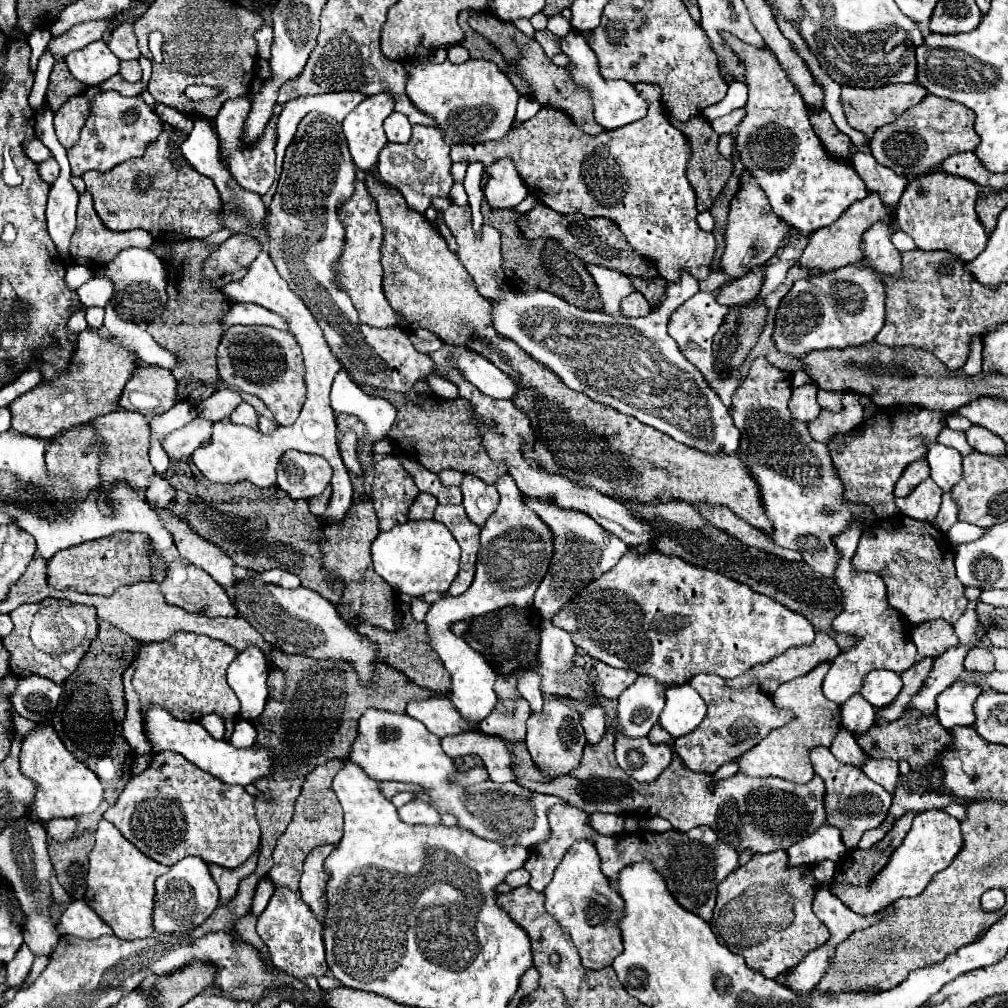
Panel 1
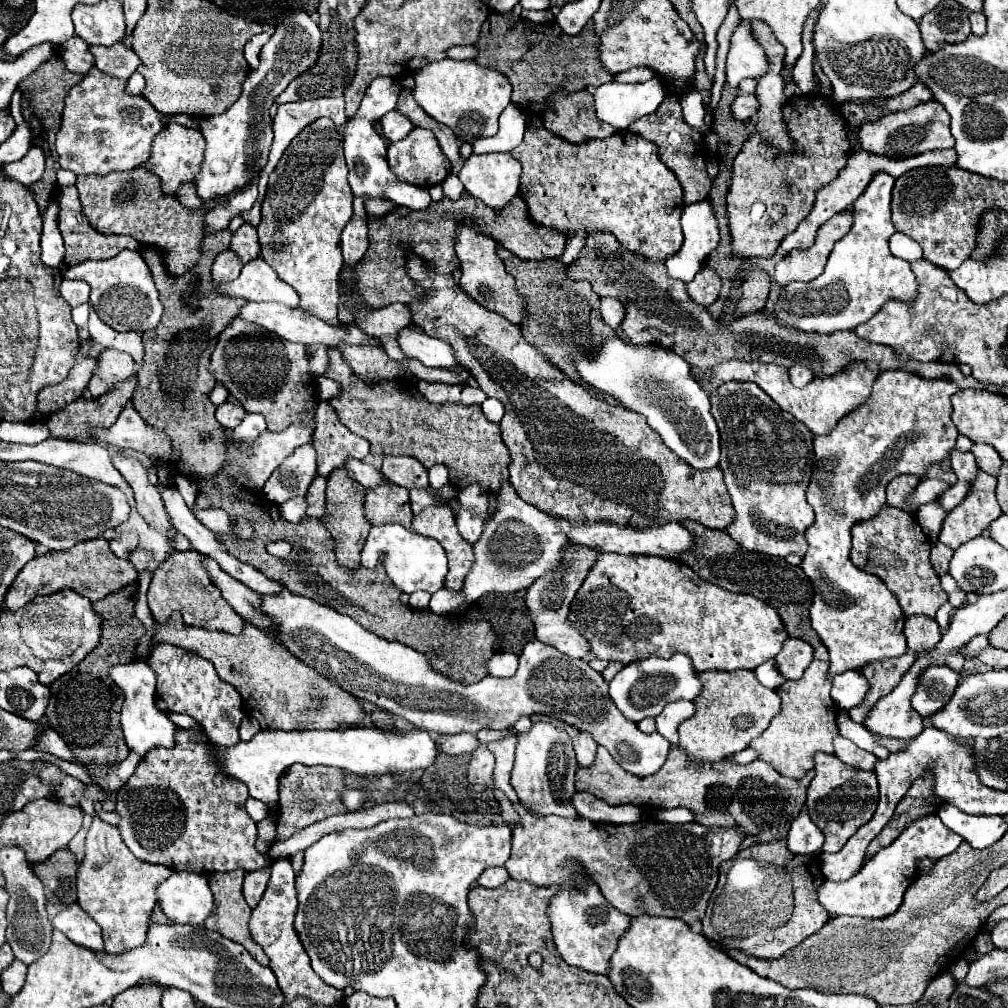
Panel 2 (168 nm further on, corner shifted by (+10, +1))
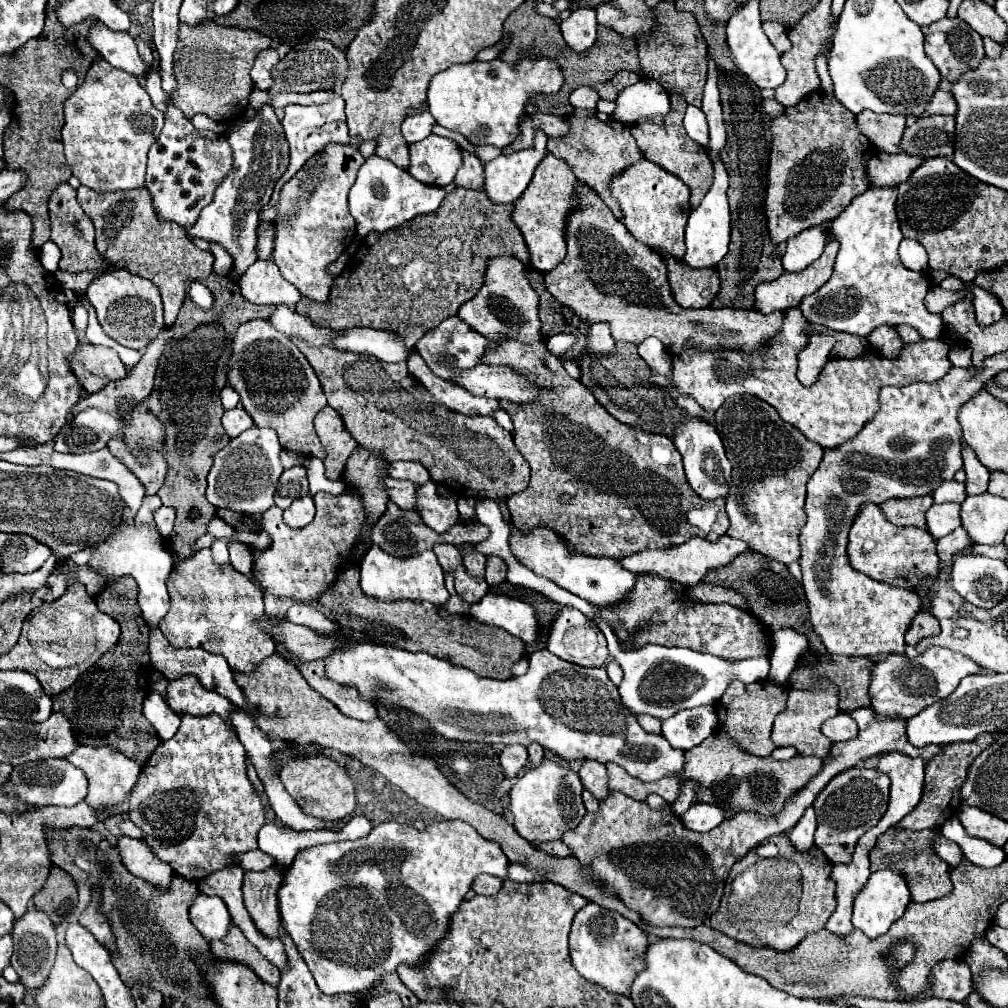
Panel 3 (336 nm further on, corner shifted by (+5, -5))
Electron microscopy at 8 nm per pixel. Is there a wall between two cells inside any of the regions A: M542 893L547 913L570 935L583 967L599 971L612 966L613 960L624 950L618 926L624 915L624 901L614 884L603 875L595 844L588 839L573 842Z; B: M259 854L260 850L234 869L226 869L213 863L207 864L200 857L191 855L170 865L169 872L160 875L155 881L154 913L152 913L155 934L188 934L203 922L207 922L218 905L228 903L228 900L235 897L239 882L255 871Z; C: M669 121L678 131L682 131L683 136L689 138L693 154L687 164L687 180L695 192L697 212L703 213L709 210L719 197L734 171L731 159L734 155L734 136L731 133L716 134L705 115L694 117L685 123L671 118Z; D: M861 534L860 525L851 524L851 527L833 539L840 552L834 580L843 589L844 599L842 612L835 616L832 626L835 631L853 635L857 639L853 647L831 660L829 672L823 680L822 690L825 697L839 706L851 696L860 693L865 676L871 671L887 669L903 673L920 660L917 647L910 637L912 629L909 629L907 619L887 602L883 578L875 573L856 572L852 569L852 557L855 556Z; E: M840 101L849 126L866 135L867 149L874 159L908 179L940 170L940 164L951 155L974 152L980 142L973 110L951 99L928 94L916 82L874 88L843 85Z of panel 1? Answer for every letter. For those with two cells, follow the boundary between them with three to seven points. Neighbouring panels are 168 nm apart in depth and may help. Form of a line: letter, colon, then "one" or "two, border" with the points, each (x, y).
A: one
B: two, border (208, 864), (208, 871), (218, 888), (220, 903)
C: two, border (719, 135), (716, 149), (726, 158), (730, 159)
D: one
E: two, border (927, 94), (893, 120), (887, 124), (882, 124), (871, 135), (870, 142)

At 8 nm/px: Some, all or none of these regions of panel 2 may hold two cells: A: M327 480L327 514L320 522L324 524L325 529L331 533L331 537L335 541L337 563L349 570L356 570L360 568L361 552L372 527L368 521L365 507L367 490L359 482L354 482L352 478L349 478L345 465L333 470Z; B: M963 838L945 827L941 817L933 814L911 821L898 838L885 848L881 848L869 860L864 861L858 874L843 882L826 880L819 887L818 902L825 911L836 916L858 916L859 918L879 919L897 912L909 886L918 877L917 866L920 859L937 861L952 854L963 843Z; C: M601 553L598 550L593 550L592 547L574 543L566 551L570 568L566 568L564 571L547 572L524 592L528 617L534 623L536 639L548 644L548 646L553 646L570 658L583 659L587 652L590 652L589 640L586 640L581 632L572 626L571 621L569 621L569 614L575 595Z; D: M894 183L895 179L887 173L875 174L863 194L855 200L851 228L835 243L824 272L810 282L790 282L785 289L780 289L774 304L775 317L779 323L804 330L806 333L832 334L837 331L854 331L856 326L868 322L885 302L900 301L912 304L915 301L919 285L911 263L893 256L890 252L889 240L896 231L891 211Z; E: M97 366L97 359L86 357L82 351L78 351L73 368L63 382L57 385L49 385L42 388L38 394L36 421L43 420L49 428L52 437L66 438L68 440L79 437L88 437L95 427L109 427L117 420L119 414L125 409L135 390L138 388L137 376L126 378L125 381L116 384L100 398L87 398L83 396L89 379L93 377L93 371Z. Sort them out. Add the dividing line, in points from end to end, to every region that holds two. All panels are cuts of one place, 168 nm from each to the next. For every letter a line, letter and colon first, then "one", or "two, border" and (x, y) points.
A: one
B: one
C: one
D: one
E: two, border (82, 395), (60, 407), (55, 412), (50, 413), (43, 420)

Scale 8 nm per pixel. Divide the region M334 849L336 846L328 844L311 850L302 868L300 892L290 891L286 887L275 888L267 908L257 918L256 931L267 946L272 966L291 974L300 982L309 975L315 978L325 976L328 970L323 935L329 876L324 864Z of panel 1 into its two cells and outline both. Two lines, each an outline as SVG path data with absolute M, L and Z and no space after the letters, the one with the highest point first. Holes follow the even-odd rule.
M328 844L311 850L304 862L300 878L300 897L321 924L324 924L328 909L326 889L329 876L324 870L324 864L334 849L336 846Z
M286 887L275 888L267 908L257 918L256 931L267 946L272 966L291 974L300 982L309 975L315 978L326 975L324 924L317 920L317 916L300 897L300 892L290 891Z

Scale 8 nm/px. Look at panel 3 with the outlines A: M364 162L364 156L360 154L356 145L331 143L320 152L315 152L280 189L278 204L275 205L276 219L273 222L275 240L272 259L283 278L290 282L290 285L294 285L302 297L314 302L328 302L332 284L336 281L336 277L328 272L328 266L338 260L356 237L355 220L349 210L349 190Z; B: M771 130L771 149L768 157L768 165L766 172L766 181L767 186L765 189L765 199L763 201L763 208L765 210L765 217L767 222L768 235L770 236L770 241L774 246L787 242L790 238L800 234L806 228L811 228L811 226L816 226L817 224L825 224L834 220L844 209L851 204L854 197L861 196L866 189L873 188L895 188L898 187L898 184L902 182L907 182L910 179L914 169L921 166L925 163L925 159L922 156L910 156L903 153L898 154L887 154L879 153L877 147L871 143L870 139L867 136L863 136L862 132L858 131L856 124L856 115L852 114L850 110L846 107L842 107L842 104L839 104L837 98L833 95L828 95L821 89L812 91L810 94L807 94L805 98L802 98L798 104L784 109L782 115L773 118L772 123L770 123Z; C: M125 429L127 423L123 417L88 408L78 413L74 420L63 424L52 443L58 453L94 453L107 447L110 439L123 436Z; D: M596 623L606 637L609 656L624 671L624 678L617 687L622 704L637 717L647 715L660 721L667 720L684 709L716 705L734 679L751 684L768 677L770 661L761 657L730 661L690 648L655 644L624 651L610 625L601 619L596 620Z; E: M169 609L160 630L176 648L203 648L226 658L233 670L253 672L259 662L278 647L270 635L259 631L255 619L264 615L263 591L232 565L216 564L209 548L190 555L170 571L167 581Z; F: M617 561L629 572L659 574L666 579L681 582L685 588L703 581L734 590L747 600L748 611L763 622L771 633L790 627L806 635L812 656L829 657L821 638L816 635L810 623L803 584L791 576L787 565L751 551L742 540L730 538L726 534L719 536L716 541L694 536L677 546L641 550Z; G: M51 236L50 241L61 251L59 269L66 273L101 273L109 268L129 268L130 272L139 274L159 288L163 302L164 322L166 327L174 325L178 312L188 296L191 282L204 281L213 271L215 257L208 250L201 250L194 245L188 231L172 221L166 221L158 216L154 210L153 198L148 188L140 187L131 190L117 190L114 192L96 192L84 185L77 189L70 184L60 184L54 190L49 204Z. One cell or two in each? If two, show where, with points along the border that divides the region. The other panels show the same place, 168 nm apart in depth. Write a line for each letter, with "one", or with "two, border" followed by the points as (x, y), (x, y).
A: one
B: two, border (878, 153), (874, 154), (865, 164), (864, 172), (869, 188)
C: one
D: one
E: one
F: two, border (749, 550), (738, 553), (728, 563), (712, 567), (701, 578), (702, 580)
G: two, border (77, 189), (77, 202), (94, 228), (95, 247), (110, 267)

